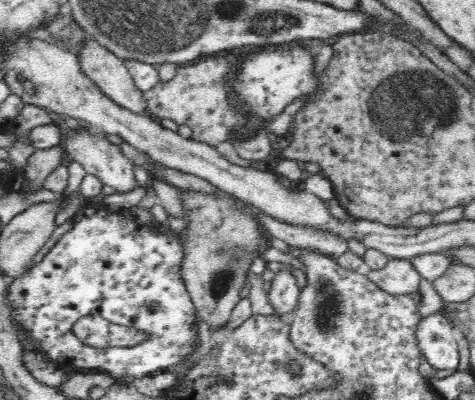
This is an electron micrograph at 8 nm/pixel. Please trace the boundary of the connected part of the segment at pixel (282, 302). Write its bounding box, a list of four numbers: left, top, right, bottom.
[268,271,299,316]

